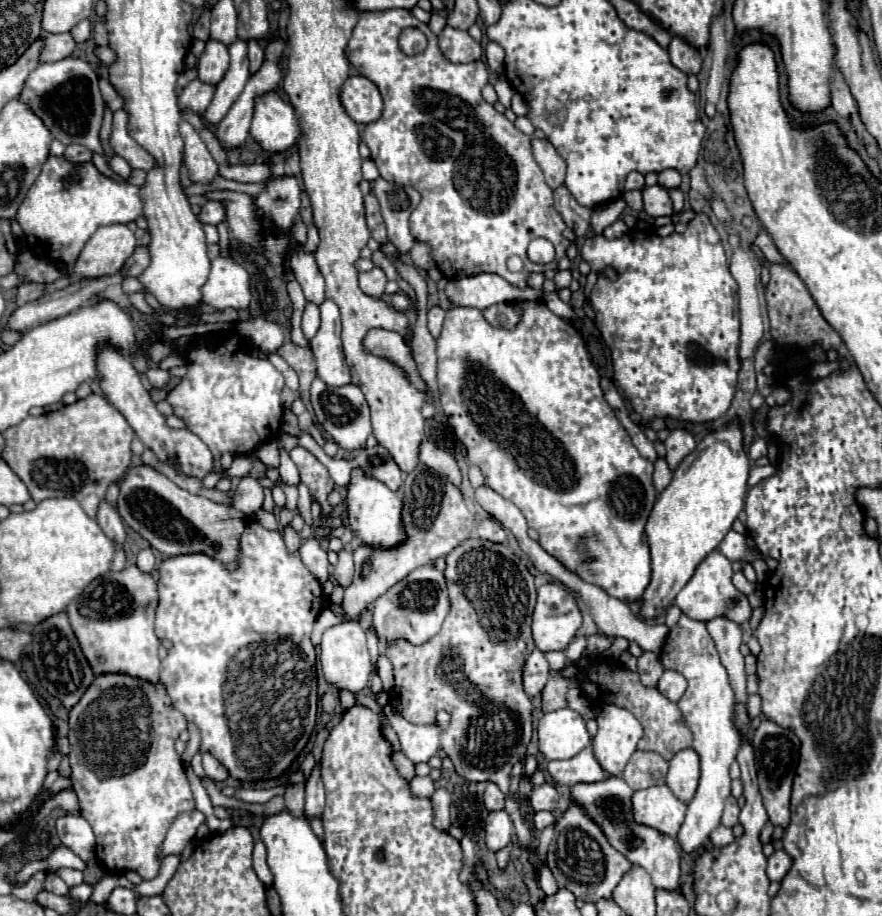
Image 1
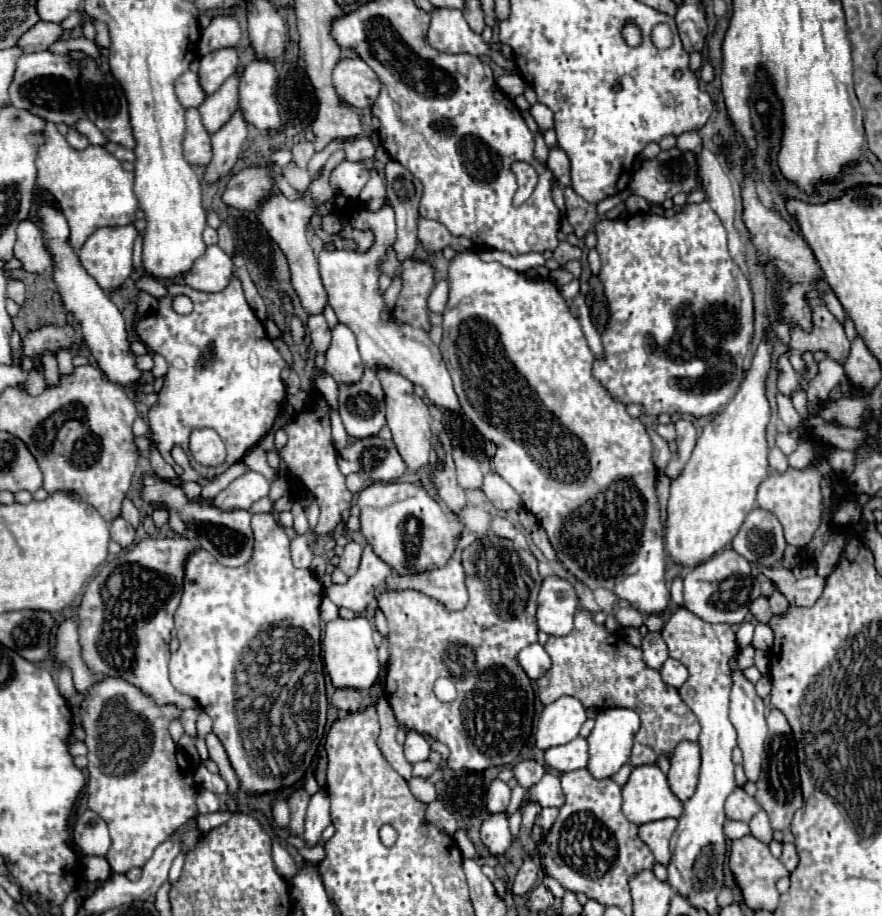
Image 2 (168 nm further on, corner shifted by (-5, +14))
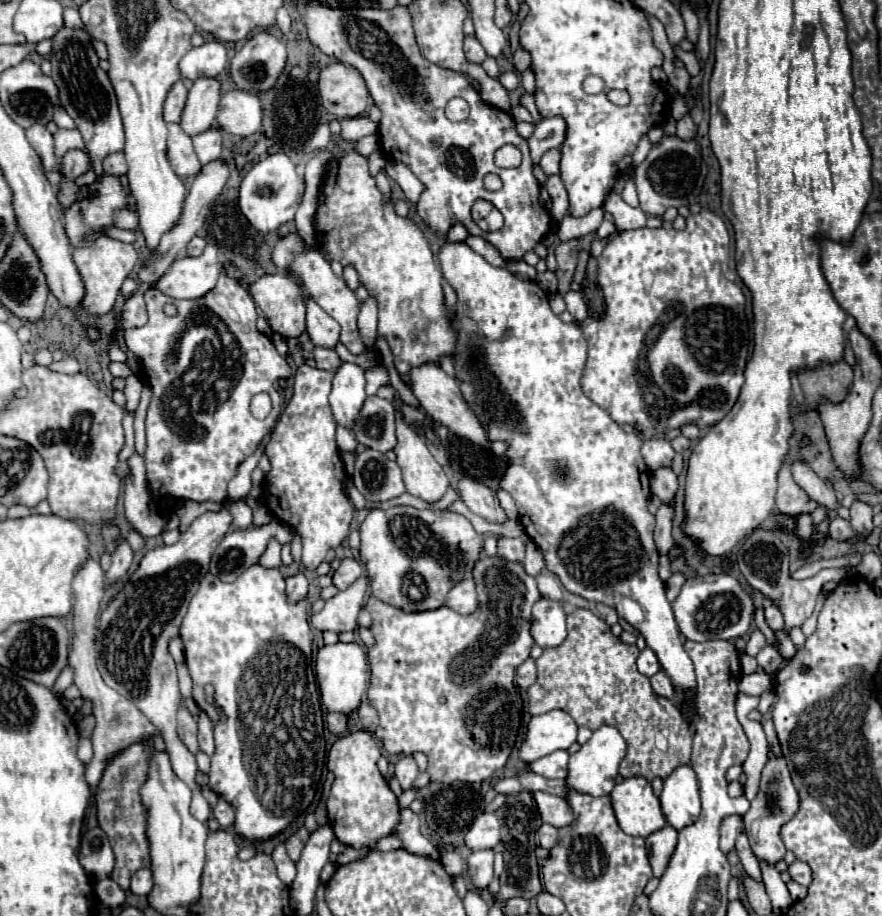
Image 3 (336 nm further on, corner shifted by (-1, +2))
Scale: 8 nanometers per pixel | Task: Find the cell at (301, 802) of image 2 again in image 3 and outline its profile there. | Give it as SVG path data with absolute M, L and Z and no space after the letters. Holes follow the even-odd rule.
M301 825L287 841L285 841L285 847L287 847L287 853L289 853L289 857L293 859L293 861L297 861L299 859L299 853L301 853L301 849L303 849L303 845L305 845L305 841L307 841L307 837L309 837L309 831Z

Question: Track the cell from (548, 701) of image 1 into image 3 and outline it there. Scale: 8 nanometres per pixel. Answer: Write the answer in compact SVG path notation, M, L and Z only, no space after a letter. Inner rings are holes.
M577 609L567 617L567 639L553 649L545 649L543 655L537 659L537 681L529 687L529 713L541 715L551 709L561 709L569 713L577 725L585 725L589 729L597 729L599 725L613 725L621 731L627 741L627 755L621 761L619 773L621 777L645 777L653 781L655 777L665 779L677 765L689 763L691 757L691 743L693 731L691 725L685 721L679 705L671 699L659 697L653 693L651 683L645 675L641 675L635 667L639 649L635 645L623 643L619 637L611 635L611 627L589 609Z

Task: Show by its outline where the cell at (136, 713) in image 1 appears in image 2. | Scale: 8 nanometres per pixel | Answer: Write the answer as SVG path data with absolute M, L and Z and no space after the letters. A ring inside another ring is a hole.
M105 677L95 683L81 705L81 721L87 733L85 743L89 749L87 805L91 811L101 815L109 827L113 843L107 853L107 861L113 873L127 873L131 867L143 867L157 845L161 845L179 825L197 815L197 787L191 773L191 765L181 753L179 745L169 735L169 721L179 715L181 711L177 707L161 707L131 683L115 677Z

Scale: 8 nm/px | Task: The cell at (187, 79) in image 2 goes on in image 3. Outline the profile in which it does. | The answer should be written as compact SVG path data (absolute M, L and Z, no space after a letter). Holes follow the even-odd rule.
M177 81L173 85L173 89L169 91L167 99L165 99L163 117L165 117L167 123L179 123L181 121L181 113L185 109L185 101L187 101L187 87L183 85L183 81Z

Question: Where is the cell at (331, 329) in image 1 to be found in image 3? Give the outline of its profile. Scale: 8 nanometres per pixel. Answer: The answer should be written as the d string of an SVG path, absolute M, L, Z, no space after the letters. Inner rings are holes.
M341 363L341 367L335 371L335 377L333 377L333 389L331 389L331 395L329 395L329 403L331 403L331 409L333 409L333 415L335 415L335 421L345 425L349 429L349 425L353 423L353 417L357 417L363 401L365 401L365 377L363 377L363 369L357 365L357 363Z

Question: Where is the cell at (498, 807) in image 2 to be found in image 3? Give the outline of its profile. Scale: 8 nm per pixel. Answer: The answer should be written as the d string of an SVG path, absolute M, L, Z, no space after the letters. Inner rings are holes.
M481 813L481 817L477 817L477 821L471 825L465 843L471 851L477 851L477 849L495 847L499 841L501 841L501 835L499 835L497 815L495 813Z

